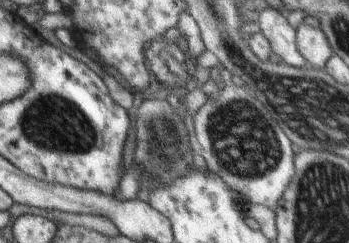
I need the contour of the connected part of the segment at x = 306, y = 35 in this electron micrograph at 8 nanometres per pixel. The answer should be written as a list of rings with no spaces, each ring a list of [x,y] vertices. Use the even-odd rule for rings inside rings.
[[[300,22],[294,31],[294,41],[308,67],[324,68],[325,62],[333,54],[325,34],[322,34],[319,27],[308,26],[308,24]]]

